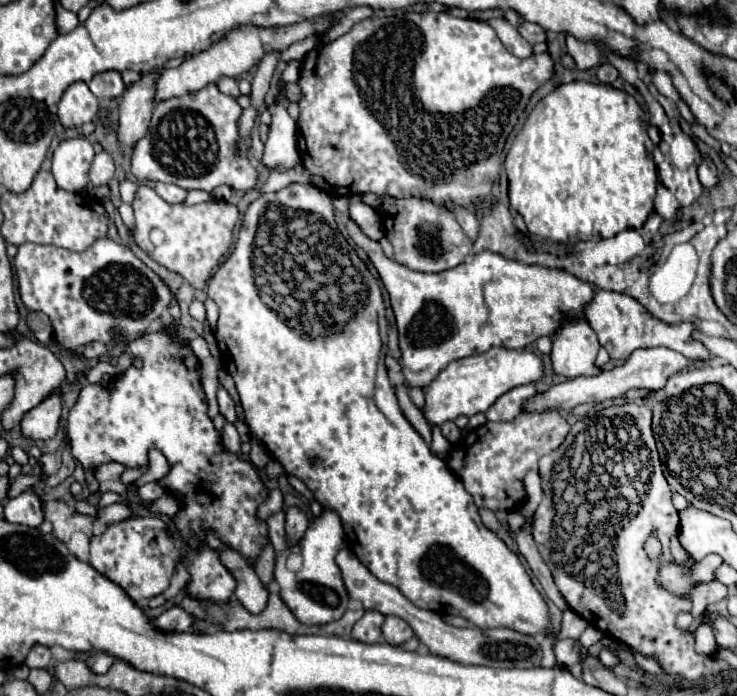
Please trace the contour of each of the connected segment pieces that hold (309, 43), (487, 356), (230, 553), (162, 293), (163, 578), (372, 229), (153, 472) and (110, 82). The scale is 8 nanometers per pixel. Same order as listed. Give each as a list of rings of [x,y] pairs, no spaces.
[[[313,36],[313,38],[305,38],[305,40],[289,46],[289,48],[281,54],[281,60],[283,60],[283,62],[289,62],[289,60],[293,60],[293,58],[303,60],[303,58],[315,48],[315,44],[317,44],[317,38],[315,38],[315,36]]]
[[[491,348],[483,354],[455,360],[429,386],[423,388],[425,394],[423,416],[429,424],[441,426],[443,422],[455,420],[461,414],[473,416],[477,412],[485,412],[501,394],[519,384],[531,384],[539,380],[541,374],[543,374],[541,360],[525,350]]]
[[[207,534],[207,542],[209,542],[209,546],[221,550],[221,562],[235,574],[235,578],[237,578],[237,590],[235,590],[237,600],[251,614],[261,614],[267,606],[267,588],[261,584],[255,570],[249,568],[245,558],[241,558],[235,550],[221,546],[221,542],[217,538],[213,538],[213,534]]]
[[[109,238],[97,240],[89,250],[85,252],[71,252],[57,246],[41,246],[41,244],[21,244],[19,252],[15,256],[15,270],[19,278],[19,294],[27,310],[39,310],[45,312],[53,324],[53,334],[57,344],[67,350],[81,356],[83,346],[89,342],[103,342],[103,344],[115,344],[111,336],[111,328],[121,330],[121,338],[125,340],[127,334],[133,332],[147,332],[149,324],[155,322],[165,308],[169,308],[171,302],[171,290],[169,286],[153,272],[149,270],[127,246],[113,242]]]
[[[156,516],[135,517],[111,524],[105,534],[91,538],[91,566],[119,584],[133,602],[161,594],[169,586],[179,558],[181,552],[169,538],[165,522]]]
[[[353,202],[349,206],[349,216],[359,224],[359,228],[371,238],[371,240],[381,240],[383,238],[383,224],[375,208],[367,206],[365,202]]]
[[[157,448],[149,450],[149,470],[147,470],[147,474],[143,474],[139,480],[135,480],[133,486],[127,488],[127,494],[129,494],[129,492],[135,492],[135,488],[139,488],[139,486],[143,486],[143,484],[147,484],[147,482],[161,480],[167,472],[169,472],[167,458],[165,458]]]
[[[101,72],[95,74],[93,80],[89,82],[89,90],[99,98],[99,100],[117,100],[121,98],[125,84],[121,80],[119,72]]]

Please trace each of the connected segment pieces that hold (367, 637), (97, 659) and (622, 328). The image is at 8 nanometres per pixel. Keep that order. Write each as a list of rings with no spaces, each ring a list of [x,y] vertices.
[[[367,610],[365,616],[359,622],[355,622],[353,632],[351,632],[351,638],[353,640],[359,640],[359,642],[365,642],[365,644],[381,642],[383,640],[383,634],[381,634],[383,620],[385,620],[385,616],[381,612]]]
[[[97,654],[93,658],[87,660],[87,666],[93,674],[105,674],[113,664],[113,656],[111,654]]]
[[[597,290],[593,302],[585,310],[585,318],[593,332],[599,338],[599,344],[609,352],[611,360],[625,360],[629,354],[637,348],[655,348],[665,346],[671,348],[689,360],[693,358],[711,358],[709,350],[703,346],[703,342],[693,338],[693,332],[699,328],[701,320],[687,320],[679,324],[667,324],[655,316],[651,316],[635,298],[619,292],[609,290]]]

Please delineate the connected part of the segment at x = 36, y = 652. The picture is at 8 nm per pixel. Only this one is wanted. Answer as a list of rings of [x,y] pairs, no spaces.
[[[35,644],[29,650],[29,654],[25,658],[25,664],[29,668],[47,668],[51,664],[51,650],[47,646],[43,646],[43,644]]]

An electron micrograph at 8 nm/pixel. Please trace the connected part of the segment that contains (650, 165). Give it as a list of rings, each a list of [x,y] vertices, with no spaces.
[[[571,82],[571,84],[563,84],[559,88],[555,88],[551,94],[547,94],[529,114],[529,118],[525,120],[521,132],[515,136],[513,146],[509,148],[509,154],[505,158],[505,170],[509,176],[509,200],[511,200],[511,208],[517,210],[525,224],[527,230],[537,236],[537,238],[545,238],[549,242],[555,244],[567,244],[567,246],[575,246],[577,242],[583,240],[603,240],[603,238],[611,238],[615,234],[619,234],[625,228],[641,228],[647,220],[647,216],[653,212],[653,198],[655,198],[655,186],[657,186],[657,168],[653,162],[653,142],[647,136],[647,116],[641,110],[641,106],[637,104],[637,100],[633,96],[629,96],[627,92],[621,92],[613,86],[607,84],[591,84],[591,82]]]

